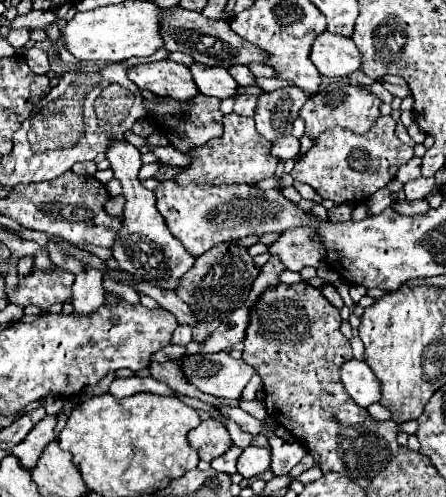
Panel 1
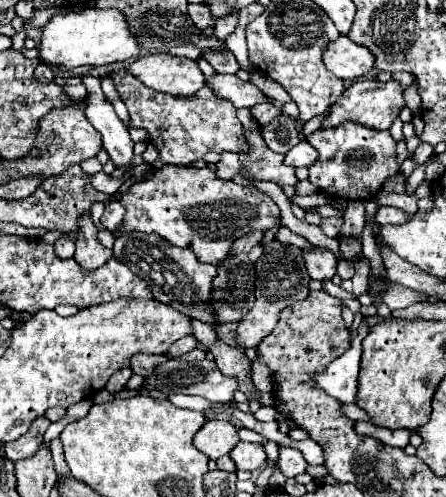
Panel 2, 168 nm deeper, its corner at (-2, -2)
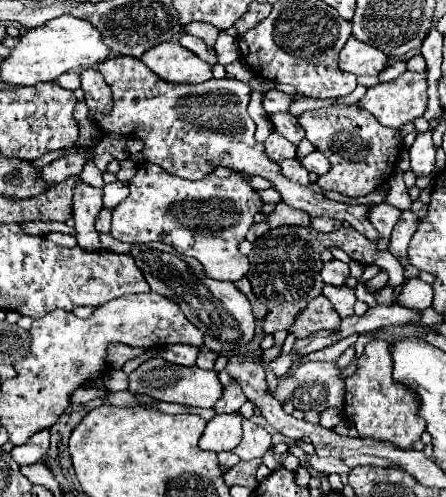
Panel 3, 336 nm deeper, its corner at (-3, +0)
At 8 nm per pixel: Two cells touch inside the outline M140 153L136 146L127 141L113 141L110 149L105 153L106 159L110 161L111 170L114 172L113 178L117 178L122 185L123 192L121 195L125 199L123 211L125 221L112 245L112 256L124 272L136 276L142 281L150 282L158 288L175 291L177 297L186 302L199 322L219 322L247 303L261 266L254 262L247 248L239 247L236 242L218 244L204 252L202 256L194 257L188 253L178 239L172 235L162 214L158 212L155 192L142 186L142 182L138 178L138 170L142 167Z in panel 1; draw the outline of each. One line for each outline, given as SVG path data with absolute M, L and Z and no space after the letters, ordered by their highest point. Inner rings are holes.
M113 141L106 151L114 177L122 185L125 199L122 229L112 245L112 256L118 266L142 281L150 282L158 288L176 291L182 275L194 265L196 257L188 253L178 239L172 235L168 225L156 206L155 192L142 186L138 170L142 167L140 150L127 141Z
M236 242L221 243L204 252L202 256L196 257L194 265L182 275L175 294L180 300L186 302L199 322L219 322L247 303L252 291L252 286L260 270L261 266L258 266L258 264L254 262L247 248L239 247Z

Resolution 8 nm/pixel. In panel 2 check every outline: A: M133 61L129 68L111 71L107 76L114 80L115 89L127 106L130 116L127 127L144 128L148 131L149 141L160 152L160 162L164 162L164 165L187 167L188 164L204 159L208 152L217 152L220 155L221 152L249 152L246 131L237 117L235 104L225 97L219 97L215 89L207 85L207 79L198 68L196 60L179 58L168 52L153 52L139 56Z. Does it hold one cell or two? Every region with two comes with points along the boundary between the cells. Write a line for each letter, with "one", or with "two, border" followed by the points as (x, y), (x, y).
A: two, border (127, 68), (141, 82), (153, 90), (171, 95), (191, 95), (206, 85)

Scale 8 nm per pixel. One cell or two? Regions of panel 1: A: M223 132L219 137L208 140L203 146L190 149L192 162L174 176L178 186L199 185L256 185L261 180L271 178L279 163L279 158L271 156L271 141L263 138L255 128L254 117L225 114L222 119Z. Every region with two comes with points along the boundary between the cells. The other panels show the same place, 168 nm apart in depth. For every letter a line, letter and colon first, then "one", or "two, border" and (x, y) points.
A: one

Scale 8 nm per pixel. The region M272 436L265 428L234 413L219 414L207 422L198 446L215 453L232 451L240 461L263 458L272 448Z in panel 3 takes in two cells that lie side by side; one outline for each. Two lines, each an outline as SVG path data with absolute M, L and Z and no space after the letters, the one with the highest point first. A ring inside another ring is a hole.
M221 413L212 418L199 439L199 448L215 453L233 451L242 440L242 419L234 413Z
M242 419L242 440L232 451L240 461L252 461L263 458L272 448L272 436L265 428L257 426L251 420Z

